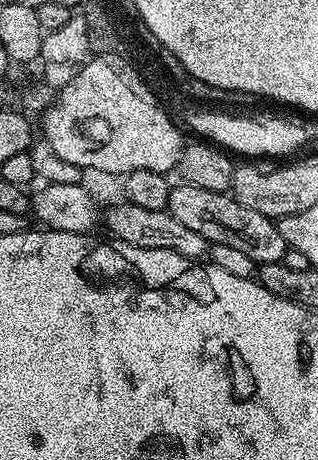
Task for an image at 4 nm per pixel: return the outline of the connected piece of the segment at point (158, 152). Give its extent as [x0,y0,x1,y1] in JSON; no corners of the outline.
[41,58,185,178]

